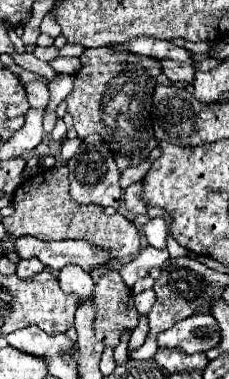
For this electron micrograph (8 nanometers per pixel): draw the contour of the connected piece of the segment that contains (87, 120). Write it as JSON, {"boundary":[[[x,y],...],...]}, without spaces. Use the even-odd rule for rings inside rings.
{"boundary":[[[101,46],[101,48],[85,48],[81,54],[83,68],[75,74],[75,88],[65,98],[67,112],[73,114],[73,124],[81,140],[85,140],[91,134],[97,134],[111,150],[119,170],[127,170],[129,166],[139,166],[143,160],[147,160],[149,152],[157,146],[157,138],[153,134],[151,126],[151,100],[153,90],[157,86],[157,76],[161,74],[161,64],[157,58],[129,54],[125,50],[117,50],[113,46]]]}

